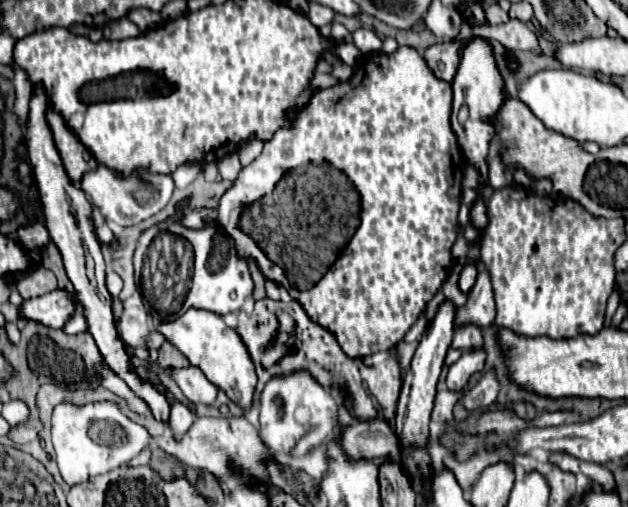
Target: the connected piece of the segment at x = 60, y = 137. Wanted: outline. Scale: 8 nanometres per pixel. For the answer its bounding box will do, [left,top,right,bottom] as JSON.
[46,107,98,183]

